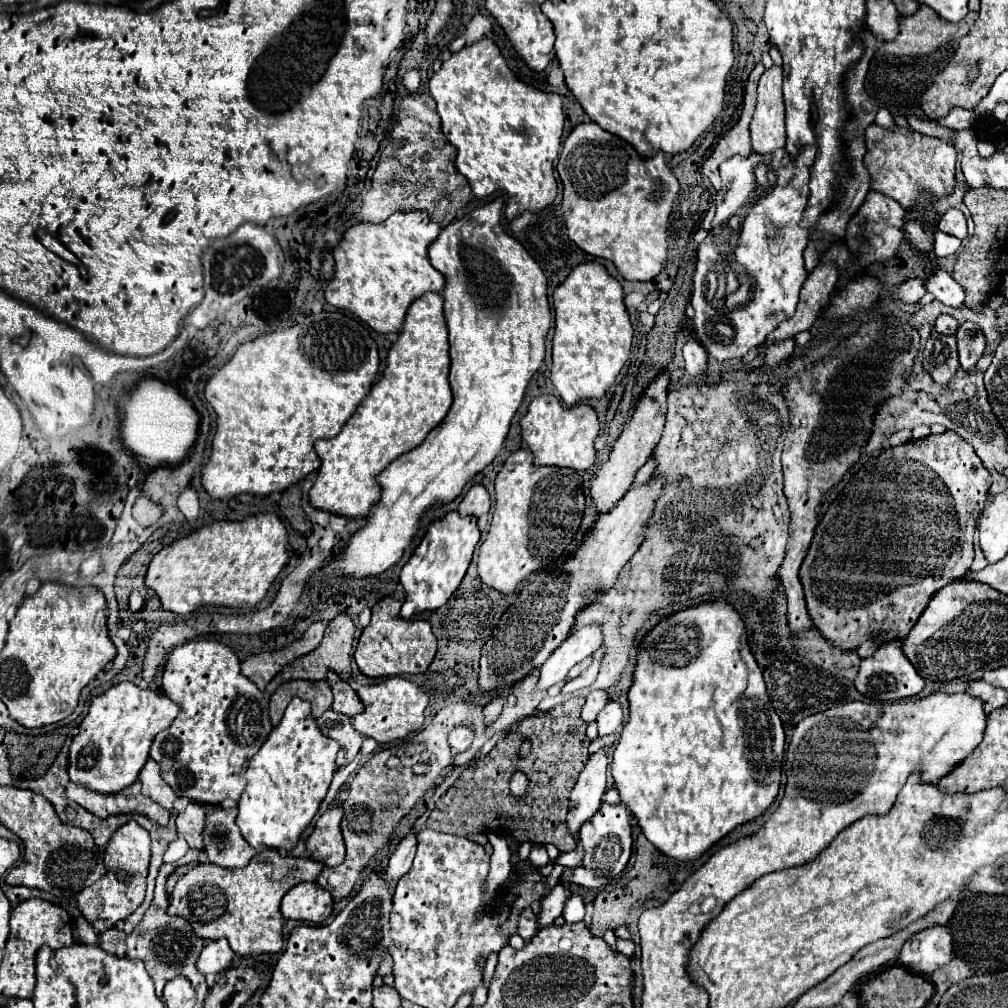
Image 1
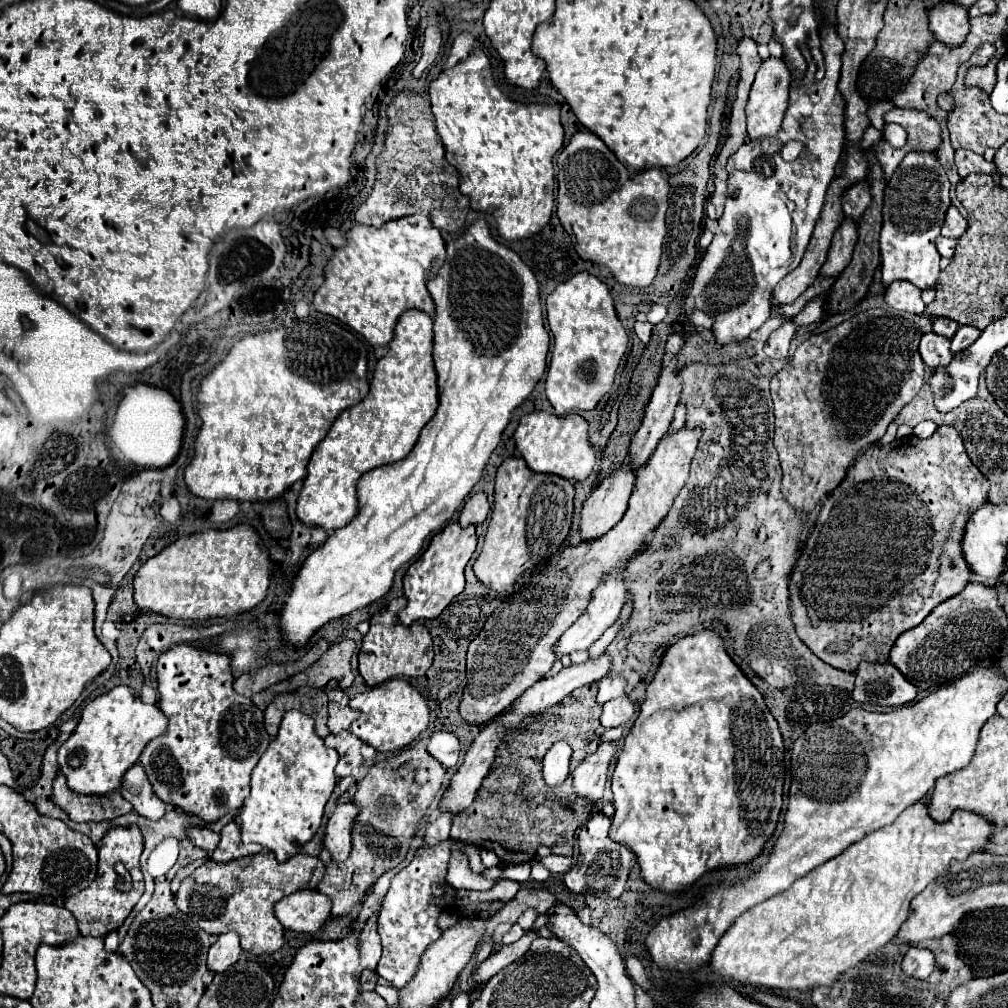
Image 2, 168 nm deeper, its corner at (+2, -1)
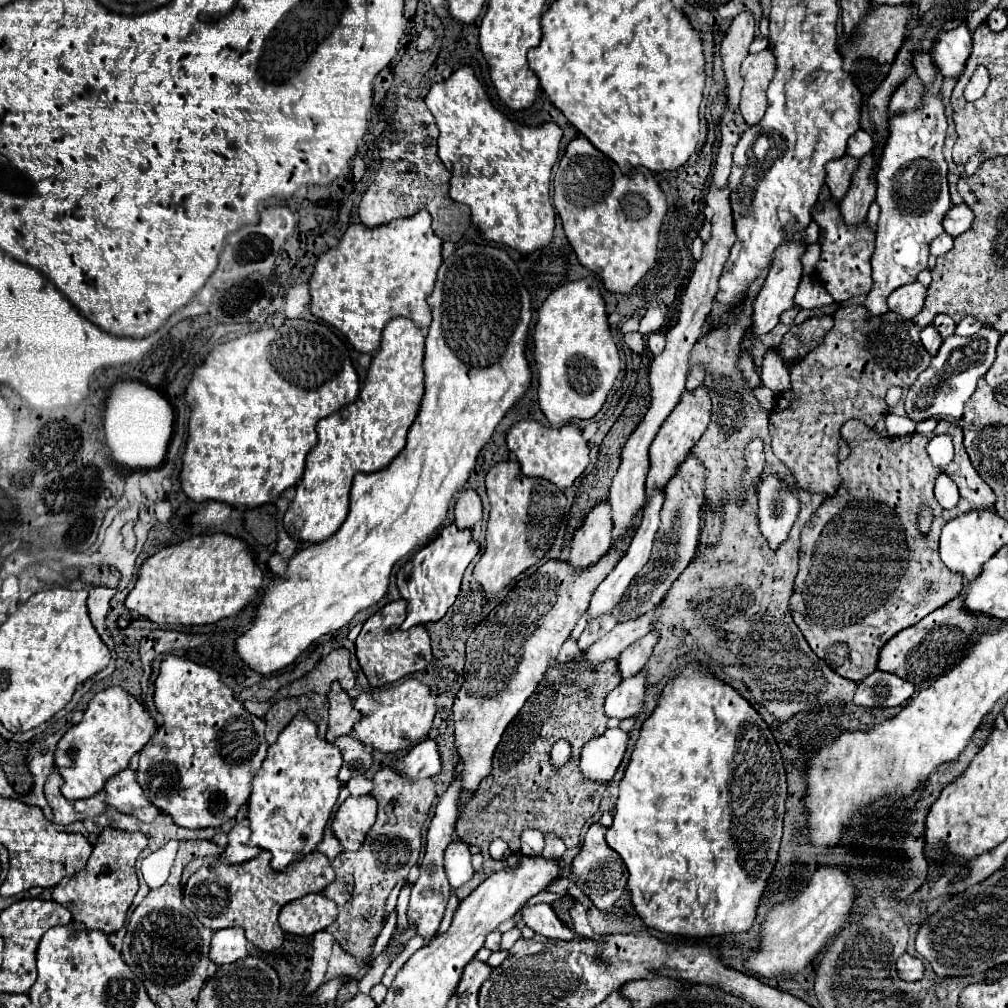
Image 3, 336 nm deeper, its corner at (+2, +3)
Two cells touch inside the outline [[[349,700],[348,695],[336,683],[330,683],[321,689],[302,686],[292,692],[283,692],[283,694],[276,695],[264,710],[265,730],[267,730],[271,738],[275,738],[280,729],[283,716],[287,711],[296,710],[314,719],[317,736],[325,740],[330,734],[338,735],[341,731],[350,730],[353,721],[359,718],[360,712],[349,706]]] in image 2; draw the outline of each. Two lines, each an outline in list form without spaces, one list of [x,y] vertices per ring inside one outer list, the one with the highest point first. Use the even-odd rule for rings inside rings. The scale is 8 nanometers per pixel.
[[[330,683],[324,690],[328,697],[327,728],[330,734],[338,735],[341,731],[350,730],[351,724],[359,718],[360,712],[349,706],[350,698],[338,684]]]
[[[302,686],[292,692],[276,695],[264,710],[265,730],[271,738],[277,736],[283,716],[291,710],[301,711],[304,715],[312,717],[320,739],[325,740],[330,735],[327,728],[328,697],[324,688]]]

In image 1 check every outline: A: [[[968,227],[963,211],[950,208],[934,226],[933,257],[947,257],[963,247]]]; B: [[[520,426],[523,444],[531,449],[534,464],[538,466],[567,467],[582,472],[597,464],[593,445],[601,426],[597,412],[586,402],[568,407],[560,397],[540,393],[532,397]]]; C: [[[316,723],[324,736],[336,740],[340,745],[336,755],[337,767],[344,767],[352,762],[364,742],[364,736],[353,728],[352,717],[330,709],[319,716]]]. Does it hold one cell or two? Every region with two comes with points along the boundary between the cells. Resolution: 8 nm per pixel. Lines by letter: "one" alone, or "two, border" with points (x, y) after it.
A: two, border (934, 230), (938, 229), (949, 233), (962, 242)
B: one
C: one

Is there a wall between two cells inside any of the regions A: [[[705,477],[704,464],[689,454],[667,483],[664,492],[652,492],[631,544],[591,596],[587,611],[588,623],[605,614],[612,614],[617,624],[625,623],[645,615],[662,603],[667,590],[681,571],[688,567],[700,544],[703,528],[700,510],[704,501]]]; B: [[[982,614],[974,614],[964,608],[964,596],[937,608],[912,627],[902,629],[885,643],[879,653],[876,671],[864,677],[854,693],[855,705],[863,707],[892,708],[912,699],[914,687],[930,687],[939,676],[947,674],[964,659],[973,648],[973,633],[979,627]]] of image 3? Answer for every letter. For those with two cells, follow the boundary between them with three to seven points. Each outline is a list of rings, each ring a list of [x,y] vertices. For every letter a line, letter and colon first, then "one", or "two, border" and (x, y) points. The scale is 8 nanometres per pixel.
A: two, border (664, 492), (659, 524), (649, 558), (630, 580), (612, 613)
B: two, border (877, 669), (892, 672), (914, 686)

